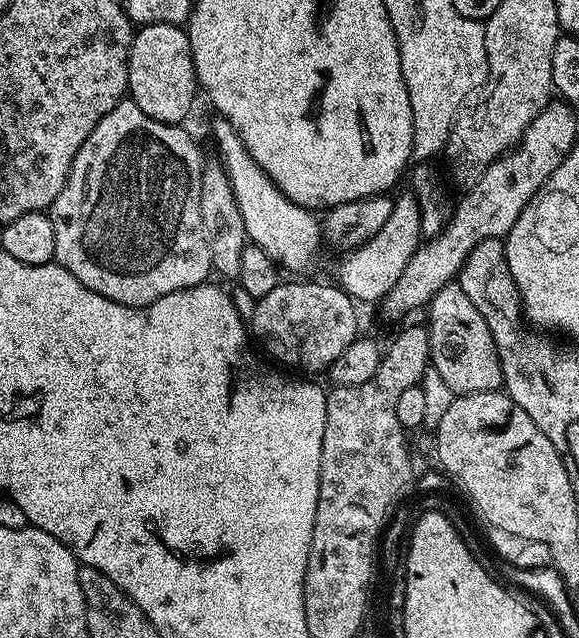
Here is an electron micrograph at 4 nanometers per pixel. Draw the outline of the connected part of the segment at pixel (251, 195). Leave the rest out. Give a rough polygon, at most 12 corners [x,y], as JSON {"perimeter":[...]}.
{"perimeter":[[215,118],[217,158],[246,238],[283,272],[324,247],[320,219],[252,161]]}

